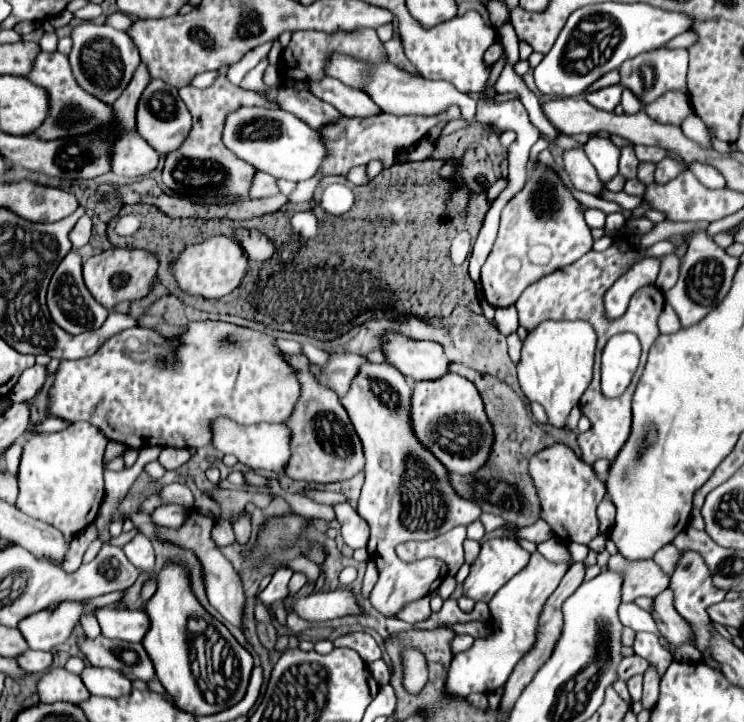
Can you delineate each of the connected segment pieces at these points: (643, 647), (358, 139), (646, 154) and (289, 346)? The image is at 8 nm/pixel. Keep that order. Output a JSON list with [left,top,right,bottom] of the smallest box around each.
[[633,634,673,674],[289,108,461,206],[635,146,667,164],[276,338,303,355]]

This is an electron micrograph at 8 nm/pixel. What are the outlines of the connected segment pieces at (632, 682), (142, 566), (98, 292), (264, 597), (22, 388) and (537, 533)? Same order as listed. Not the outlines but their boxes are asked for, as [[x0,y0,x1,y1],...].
[[627,676,643,702],[123,534,155,572],[83,248,157,310],[259,568,290,606],[11,364,47,402],[525,520,553,544]]

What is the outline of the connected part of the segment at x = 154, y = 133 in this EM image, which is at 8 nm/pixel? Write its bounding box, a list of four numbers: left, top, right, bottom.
[137,80,191,156]

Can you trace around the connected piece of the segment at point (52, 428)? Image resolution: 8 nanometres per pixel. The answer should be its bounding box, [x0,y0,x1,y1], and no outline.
[39,416,69,432]

